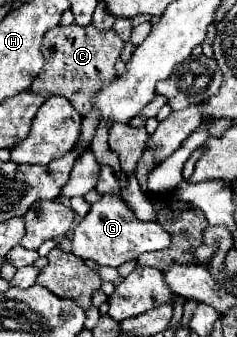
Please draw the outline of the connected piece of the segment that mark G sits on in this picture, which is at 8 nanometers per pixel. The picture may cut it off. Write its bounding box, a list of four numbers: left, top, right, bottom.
[71,195,171,267]

